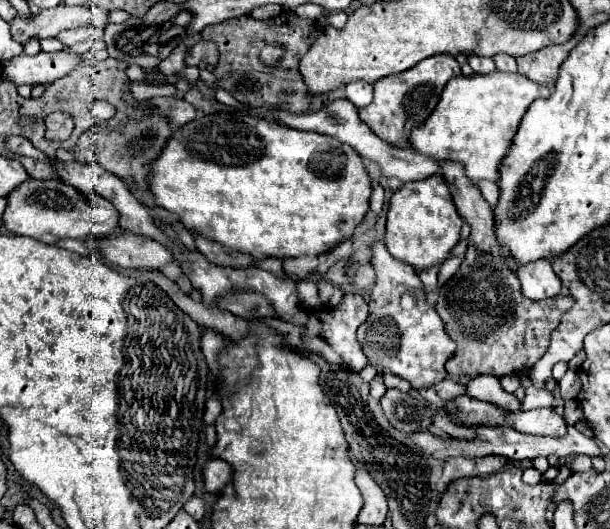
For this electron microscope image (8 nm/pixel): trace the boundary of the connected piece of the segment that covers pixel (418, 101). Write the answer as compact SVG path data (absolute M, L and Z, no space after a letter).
M437 54L437 56L429 56L427 60L421 60L417 66L413 66L411 70L405 70L401 74L395 76L385 76L381 80L377 80L373 84L375 88L375 98L373 102L359 110L359 118L385 142L391 142L399 148L407 148L407 136L411 132L411 128L415 128L417 124L421 124L435 108L439 94L443 90L443 86L461 74L461 66L457 64L457 60L449 54Z

